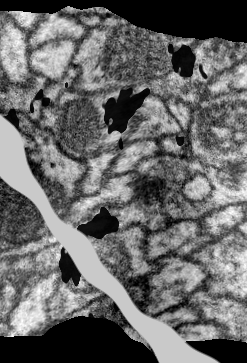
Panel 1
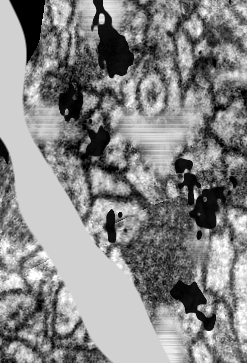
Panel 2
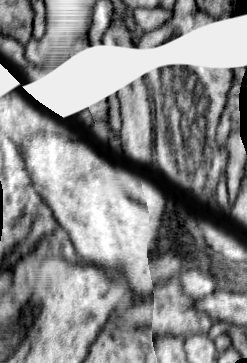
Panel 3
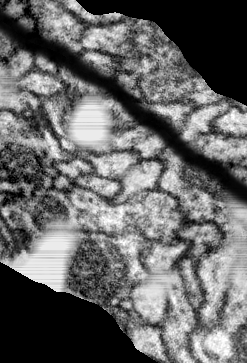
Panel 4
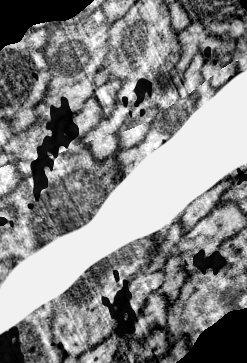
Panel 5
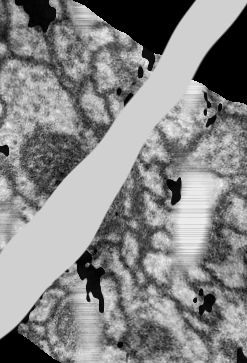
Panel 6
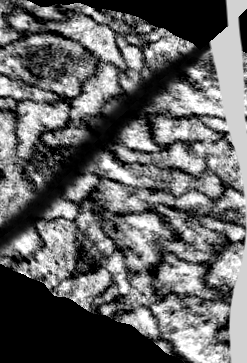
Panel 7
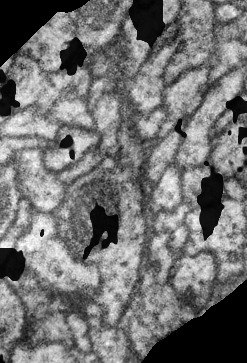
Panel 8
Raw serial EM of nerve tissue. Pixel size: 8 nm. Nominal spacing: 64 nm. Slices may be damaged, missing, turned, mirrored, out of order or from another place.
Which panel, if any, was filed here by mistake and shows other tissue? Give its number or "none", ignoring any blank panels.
3

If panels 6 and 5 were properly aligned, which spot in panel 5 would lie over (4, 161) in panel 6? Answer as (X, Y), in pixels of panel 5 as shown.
(17, 212)

